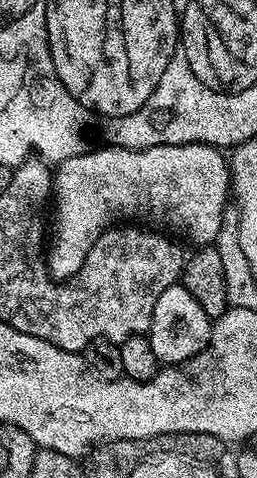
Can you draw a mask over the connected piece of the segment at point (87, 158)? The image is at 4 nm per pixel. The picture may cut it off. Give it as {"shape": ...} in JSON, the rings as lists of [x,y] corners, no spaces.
{"shape":[[[206,143],[159,145],[158,147],[143,147],[140,149],[134,149],[131,147],[111,147],[105,145],[100,149],[91,149],[82,155],[76,155],[70,159],[63,159],[60,163],[56,164],[55,174],[53,176],[53,193],[51,196],[51,211],[53,207],[53,219],[51,215],[51,242],[47,247],[47,266],[49,268],[49,276],[58,281],[64,281],[70,279],[75,273],[79,273],[79,269],[83,265],[83,261],[87,257],[87,253],[91,253],[91,245],[95,245],[95,241],[102,235],[103,232],[108,231],[111,227],[124,224],[126,221],[136,221],[141,225],[152,225],[154,228],[168,229],[170,232],[178,231],[178,233],[173,233],[180,236],[182,240],[190,239],[190,241],[193,242],[193,245],[216,244],[217,234],[219,233],[221,222],[223,221],[223,217],[227,211],[225,202],[230,202],[230,199],[231,184],[229,181],[228,158],[226,158],[226,156],[222,154],[218,148],[208,147]]]}

